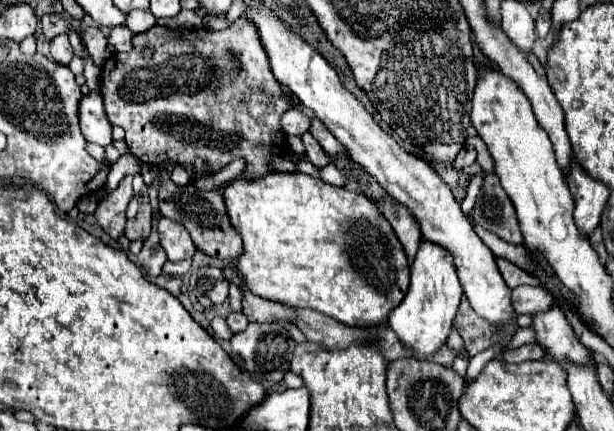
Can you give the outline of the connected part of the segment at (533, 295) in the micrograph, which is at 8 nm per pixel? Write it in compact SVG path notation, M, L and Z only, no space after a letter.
M517 286L513 290L513 308L517 314L537 314L553 308L555 300L553 294L547 292L545 288L537 286Z

